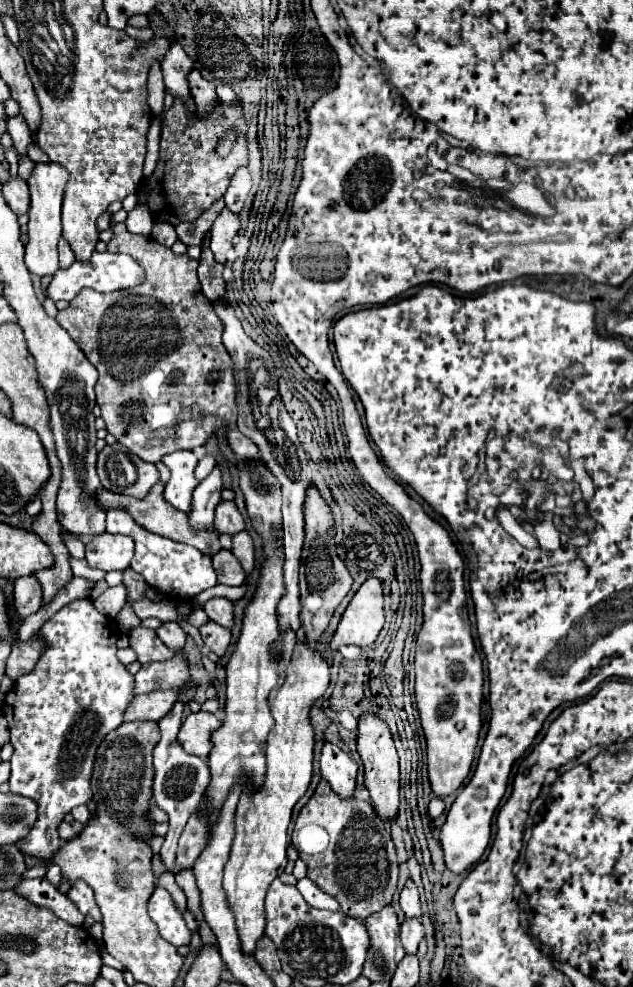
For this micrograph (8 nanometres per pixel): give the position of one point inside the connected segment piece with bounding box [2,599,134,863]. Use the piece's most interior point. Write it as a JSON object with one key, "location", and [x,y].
{"location":[58,714]}

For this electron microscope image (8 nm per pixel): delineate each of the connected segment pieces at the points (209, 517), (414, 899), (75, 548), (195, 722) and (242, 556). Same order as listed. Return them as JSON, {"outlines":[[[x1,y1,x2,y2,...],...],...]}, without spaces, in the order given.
{"outlines":[[[216,465,212,469,212,473,196,487,194,491,194,499,192,499,192,513,188,513,188,519,192,521,192,525,196,529,202,527,212,527,214,521,214,509,220,503,220,493,224,489,222,483,222,471]],[[406,881,404,889,400,893,400,907,402,907,406,917,412,917,412,919,420,919,422,917,420,897,418,897,418,889,416,889,414,881]],[[64,537,64,545,68,547,74,559,84,559,84,543,76,541,76,537]],[[206,711,192,713,182,723,178,741,186,753,194,753,194,755,206,759,212,749,210,733,214,733,218,727,220,727,220,719,216,715,206,713]],[[236,533,232,535,232,553,238,557,238,561,244,565,244,573,250,577,252,569,256,565,256,551,254,551,254,541,250,535]]]}

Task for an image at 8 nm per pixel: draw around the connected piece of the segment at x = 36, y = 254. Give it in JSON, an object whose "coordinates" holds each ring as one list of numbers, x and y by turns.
{"coordinates":[[38,163,36,169,32,171,32,177,28,179,30,187,30,221,28,221,28,245,26,245,26,255,24,263,30,273,34,275,54,275,58,271,58,239,62,235,62,225,60,225,60,211,62,211,62,197,64,197,64,187,68,183,68,171,58,165,58,163]]}

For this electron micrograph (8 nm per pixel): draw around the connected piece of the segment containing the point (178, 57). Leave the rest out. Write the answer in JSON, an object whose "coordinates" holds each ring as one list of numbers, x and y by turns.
{"coordinates":[[172,41,170,47,168,47,168,57,164,57,164,61,162,61,164,83,166,83,166,89,174,97,182,97,188,103,190,111,194,111,194,101,192,101,186,77,192,71,192,67,194,67,194,63,186,55,186,51,182,49,182,45,178,41]]}

